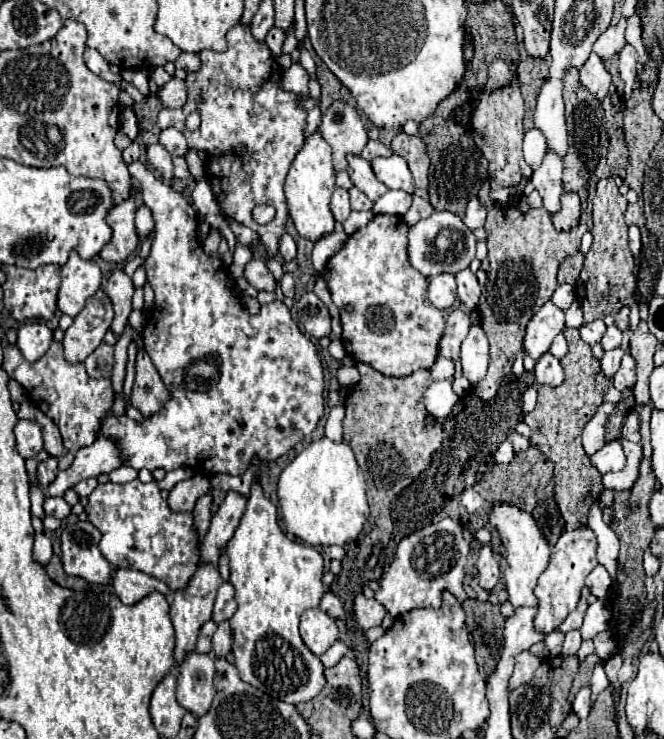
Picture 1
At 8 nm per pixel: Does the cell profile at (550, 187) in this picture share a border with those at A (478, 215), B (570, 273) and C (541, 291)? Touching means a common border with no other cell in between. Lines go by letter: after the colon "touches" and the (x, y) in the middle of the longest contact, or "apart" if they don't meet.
A: apart
B: apart
C: touches (547, 210)

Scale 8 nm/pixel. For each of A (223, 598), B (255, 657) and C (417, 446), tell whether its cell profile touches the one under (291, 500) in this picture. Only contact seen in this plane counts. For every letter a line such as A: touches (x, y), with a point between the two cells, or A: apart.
A: apart
B: touches (308, 544)
C: touches (362, 472)

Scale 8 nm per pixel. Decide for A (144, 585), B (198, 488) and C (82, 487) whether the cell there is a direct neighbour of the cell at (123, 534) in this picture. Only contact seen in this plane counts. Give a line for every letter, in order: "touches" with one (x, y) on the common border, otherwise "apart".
A: touches (146, 573)
B: touches (176, 511)
C: touches (93, 490)

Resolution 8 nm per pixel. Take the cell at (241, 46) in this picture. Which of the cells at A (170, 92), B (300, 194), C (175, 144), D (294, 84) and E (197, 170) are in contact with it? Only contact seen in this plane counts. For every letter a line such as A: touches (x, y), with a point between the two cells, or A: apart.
A: touches (185, 98)
B: touches (286, 175)
C: touches (179, 131)
D: touches (290, 91)
E: touches (204, 169)

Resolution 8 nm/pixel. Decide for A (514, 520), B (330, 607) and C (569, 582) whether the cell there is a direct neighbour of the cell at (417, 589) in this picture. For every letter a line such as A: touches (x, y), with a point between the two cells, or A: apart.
A: apart
B: apart
C: apart

